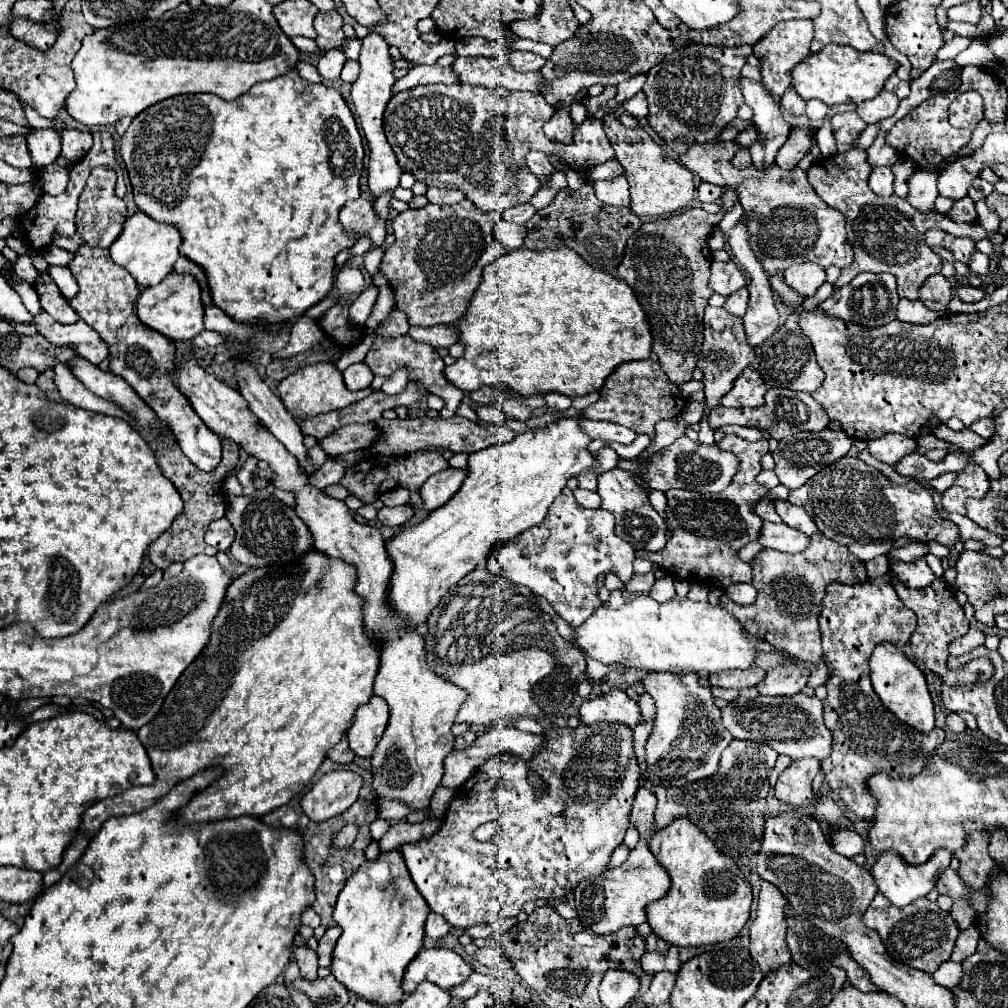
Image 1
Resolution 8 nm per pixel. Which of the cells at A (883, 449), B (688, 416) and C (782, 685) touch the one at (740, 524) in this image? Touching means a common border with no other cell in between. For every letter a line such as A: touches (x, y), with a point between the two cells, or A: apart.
A: apart
B: apart
C: apart

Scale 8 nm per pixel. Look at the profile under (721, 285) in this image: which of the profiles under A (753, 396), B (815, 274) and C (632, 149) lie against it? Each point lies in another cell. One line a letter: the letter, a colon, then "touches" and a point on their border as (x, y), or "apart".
A: apart
B: apart
C: apart

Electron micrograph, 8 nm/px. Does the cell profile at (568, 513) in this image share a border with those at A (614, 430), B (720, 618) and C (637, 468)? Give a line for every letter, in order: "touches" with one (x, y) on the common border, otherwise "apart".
A: apart
B: touches (589, 616)
C: apart

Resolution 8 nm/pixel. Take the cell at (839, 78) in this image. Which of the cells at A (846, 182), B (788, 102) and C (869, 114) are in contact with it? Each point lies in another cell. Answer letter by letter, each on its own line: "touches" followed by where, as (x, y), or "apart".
A: apart
B: touches (798, 95)
C: touches (871, 98)

